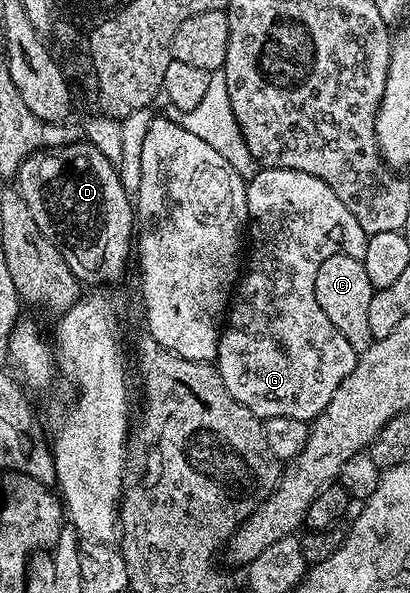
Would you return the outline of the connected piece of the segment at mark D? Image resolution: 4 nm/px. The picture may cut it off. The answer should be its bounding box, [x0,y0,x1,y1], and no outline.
[19,142,135,286]

